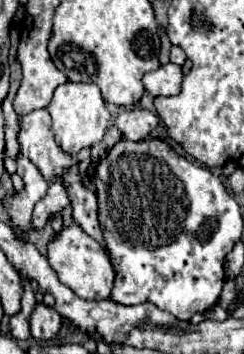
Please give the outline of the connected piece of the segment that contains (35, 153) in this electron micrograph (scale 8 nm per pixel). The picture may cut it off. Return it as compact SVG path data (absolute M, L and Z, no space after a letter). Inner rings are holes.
M37 109L23 115L17 139L21 153L33 161L49 182L54 182L72 165L77 164L73 155L65 153L57 145L47 109Z

